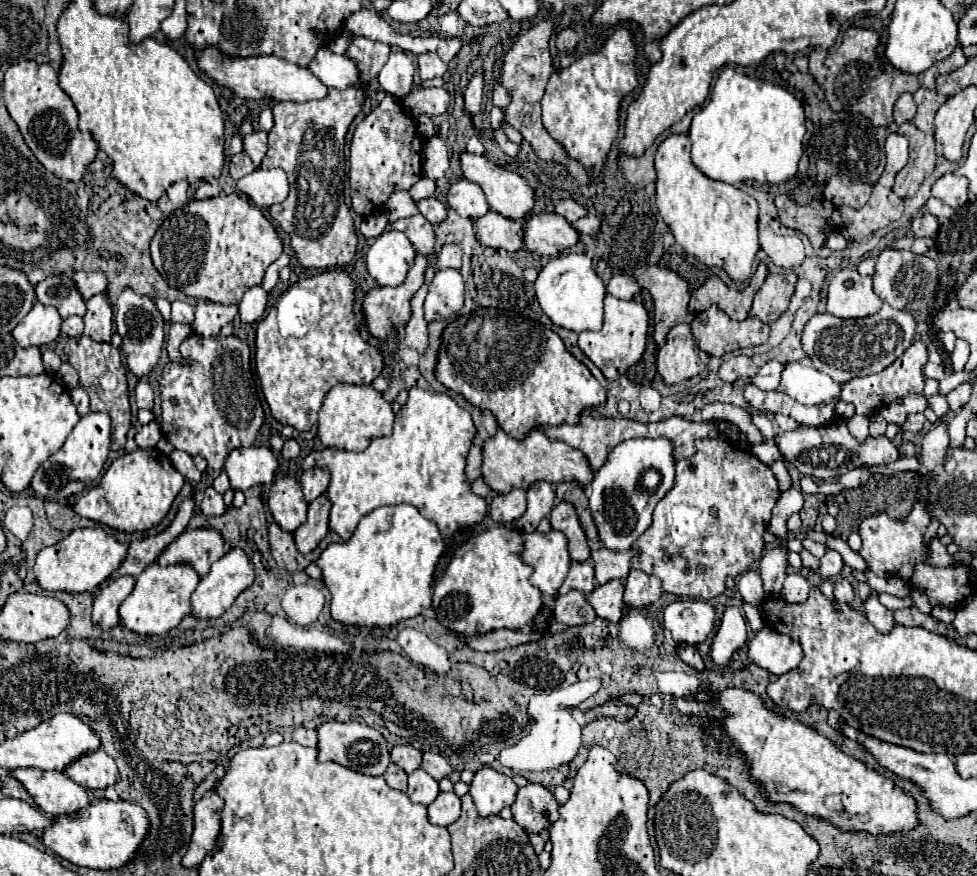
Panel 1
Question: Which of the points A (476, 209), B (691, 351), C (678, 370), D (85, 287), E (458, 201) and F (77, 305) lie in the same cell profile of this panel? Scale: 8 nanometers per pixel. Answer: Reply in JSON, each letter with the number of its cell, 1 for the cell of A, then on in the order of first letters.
{"A":1,"B":2,"C":2,"D":3,"E":1,"F":4}

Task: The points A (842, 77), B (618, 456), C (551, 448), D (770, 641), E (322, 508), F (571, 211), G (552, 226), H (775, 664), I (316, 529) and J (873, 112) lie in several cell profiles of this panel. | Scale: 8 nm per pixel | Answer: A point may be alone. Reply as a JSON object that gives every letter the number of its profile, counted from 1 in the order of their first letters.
{"A":1,"B":2,"C":3,"D":4,"E":5,"F":6,"G":7,"H":4,"I":5,"J":1}

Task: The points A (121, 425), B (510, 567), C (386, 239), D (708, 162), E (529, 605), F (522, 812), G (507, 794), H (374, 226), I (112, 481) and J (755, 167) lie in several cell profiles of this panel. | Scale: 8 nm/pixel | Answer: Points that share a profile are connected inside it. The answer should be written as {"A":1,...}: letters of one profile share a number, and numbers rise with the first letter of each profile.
{"A":1,"B":2,"C":3,"D":4,"E":2,"F":5,"G":6,"H":7,"I":8,"J":4}

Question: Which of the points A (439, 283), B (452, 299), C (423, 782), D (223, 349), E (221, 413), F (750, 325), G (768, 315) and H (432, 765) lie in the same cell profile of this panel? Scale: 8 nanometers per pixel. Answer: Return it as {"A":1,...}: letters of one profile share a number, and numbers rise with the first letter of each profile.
{"A":1,"B":1,"C":2,"D":3,"E":3,"F":4,"G":5,"H":6}

